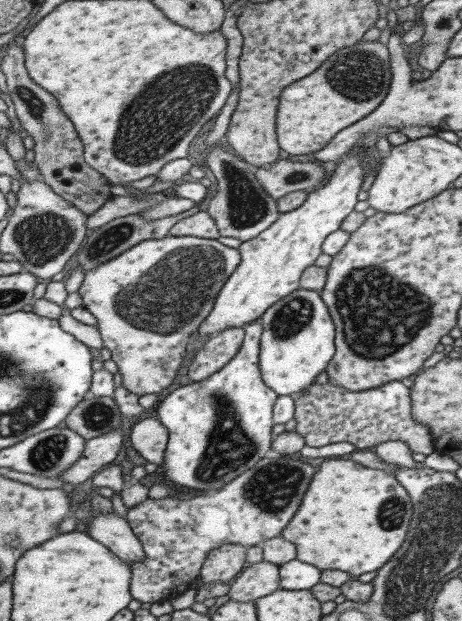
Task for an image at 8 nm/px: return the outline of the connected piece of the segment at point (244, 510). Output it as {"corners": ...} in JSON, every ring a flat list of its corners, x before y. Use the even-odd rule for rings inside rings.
{"corners":[[289,456,264,457,217,491,188,500,178,500,168,496,158,500,147,498,128,508,126,520,140,541,145,554,140,562,128,562,131,572,128,584,130,598,139,603,151,604,166,599,171,600,196,585,205,554,210,552,210,549,218,548,223,544,239,544,247,548,278,536,292,518,292,514,296,512,300,498,312,478,312,474,316,472,316,468,310,464,304,464,298,459,290,459]]}

